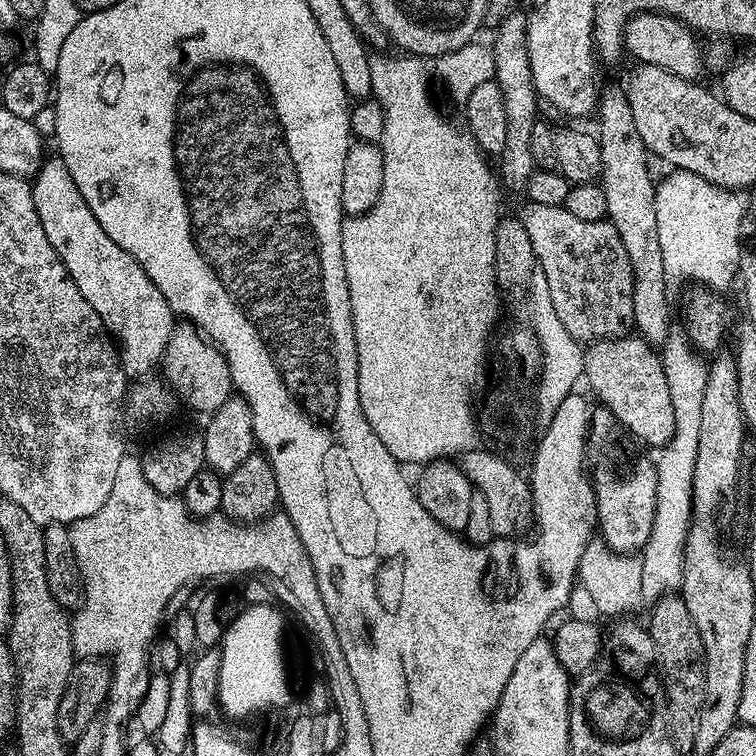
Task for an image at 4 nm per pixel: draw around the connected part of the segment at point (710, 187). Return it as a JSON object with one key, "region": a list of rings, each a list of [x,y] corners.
{"region":[[[669,171],[664,181],[656,184],[654,214],[658,214],[658,242],[662,245],[662,266],[669,281],[693,280],[692,284],[703,286],[717,294],[723,293],[732,283],[737,283],[740,271],[742,237],[740,228],[744,224],[744,209],[748,196],[740,190],[720,188],[717,184],[698,178],[698,174]]]}

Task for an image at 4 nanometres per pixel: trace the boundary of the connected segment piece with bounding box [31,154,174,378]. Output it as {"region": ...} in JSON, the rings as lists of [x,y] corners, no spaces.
{"region":[[[59,154],[45,159],[31,186],[42,230],[46,230],[46,238],[50,238],[50,246],[54,246],[58,258],[62,258],[74,286],[82,290],[82,298],[86,298],[98,318],[102,318],[120,353],[125,377],[151,377],[155,373],[152,371],[161,367],[174,327],[174,317],[166,298],[162,298],[162,290],[150,282],[138,261],[98,226],[94,210],[86,206],[82,190],[74,186],[74,178],[70,178],[70,170],[66,170],[66,162]]]}

